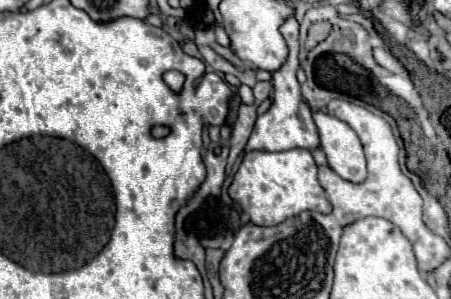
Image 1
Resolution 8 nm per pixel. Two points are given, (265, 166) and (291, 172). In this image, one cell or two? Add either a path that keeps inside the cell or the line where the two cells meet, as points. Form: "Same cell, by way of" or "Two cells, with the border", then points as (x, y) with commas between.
Same cell, by way of (278, 168)

